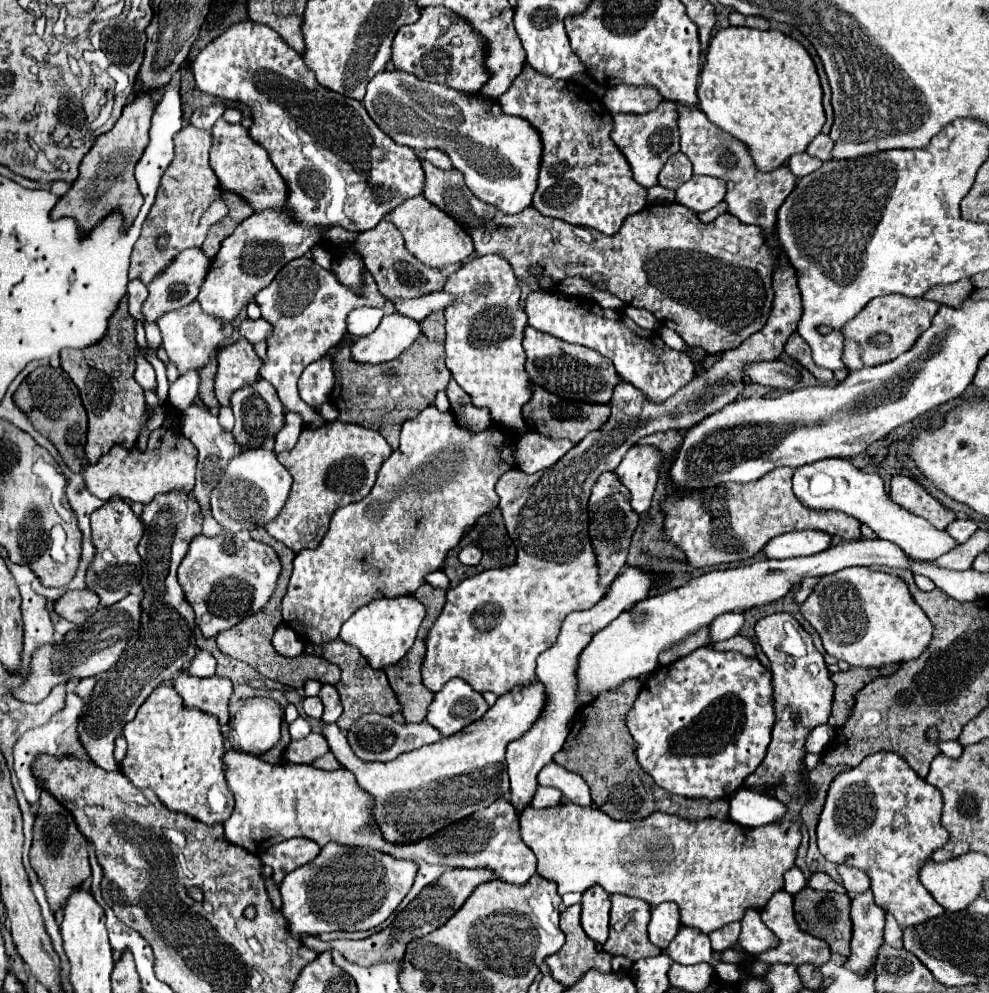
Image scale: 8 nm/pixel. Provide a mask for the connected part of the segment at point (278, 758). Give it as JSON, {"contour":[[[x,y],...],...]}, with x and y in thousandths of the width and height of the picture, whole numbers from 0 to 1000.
{"contour":[[[287,727],[287,729],[285,729],[285,743],[283,743],[283,747],[281,747],[277,753],[273,753],[271,757],[267,757],[263,763],[269,765],[269,767],[283,769],[283,767],[285,767],[285,759],[287,759],[287,755],[289,755],[291,749],[293,749],[293,739],[291,739],[291,729]]]}

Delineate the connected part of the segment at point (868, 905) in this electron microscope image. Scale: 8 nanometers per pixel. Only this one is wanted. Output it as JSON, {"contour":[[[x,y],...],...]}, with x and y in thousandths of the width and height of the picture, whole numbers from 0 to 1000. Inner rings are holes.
{"contour":[[[876,896],[872,900],[866,900],[861,904],[861,961],[855,969],[857,975],[866,977],[868,981],[876,981],[884,967],[888,953],[894,949],[894,916],[884,908],[882,896]]]}

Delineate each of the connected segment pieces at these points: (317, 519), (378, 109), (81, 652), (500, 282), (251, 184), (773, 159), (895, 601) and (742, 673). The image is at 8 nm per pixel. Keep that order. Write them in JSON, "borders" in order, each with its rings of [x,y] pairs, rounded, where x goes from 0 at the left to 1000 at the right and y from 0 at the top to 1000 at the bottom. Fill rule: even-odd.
{"borders":[[[[338,423],[326,431],[307,431],[299,449],[281,457],[283,467],[295,477],[297,485],[285,516],[267,530],[269,536],[297,556],[320,552],[332,536],[336,518],[342,512],[372,499],[386,465],[394,457],[396,451],[382,435],[362,427]]],[[[388,70],[374,81],[366,105],[382,129],[390,133],[400,145],[415,147],[421,153],[433,149],[449,151],[455,157],[457,167],[469,175],[469,181],[479,197],[491,205],[506,209],[510,216],[528,213],[538,205],[538,195],[544,189],[548,141],[544,131],[538,129],[534,121],[510,115],[504,101],[463,93],[451,85],[437,85],[406,70]]],[[[127,600],[125,604],[117,606],[111,612],[99,612],[95,620],[91,620],[83,630],[77,630],[71,634],[61,649],[44,649],[38,655],[34,655],[30,665],[30,677],[26,679],[26,687],[12,693],[12,701],[20,707],[36,709],[44,705],[51,695],[59,689],[67,689],[71,685],[83,685],[93,683],[103,677],[107,677],[121,659],[125,657],[129,645],[138,638],[142,624],[142,600]]],[[[504,256],[481,258],[453,278],[449,294],[461,300],[459,306],[449,312],[451,371],[459,381],[451,391],[451,399],[461,425],[477,435],[493,433],[499,429],[499,425],[510,433],[524,437],[532,435],[534,429],[528,423],[528,409],[536,399],[536,381],[530,371],[532,356],[528,350],[528,340],[534,320],[526,308],[526,288],[516,264]],[[487,286],[495,288],[495,292],[489,296],[481,294],[481,290]]],[[[222,119],[214,127],[214,149],[212,149],[212,167],[222,181],[222,187],[247,197],[253,203],[257,213],[267,209],[285,209],[289,203],[289,183],[273,163],[271,153],[253,139],[251,131],[245,125],[233,125]]],[[[742,26],[728,30],[718,40],[714,52],[706,87],[706,101],[706,109],[720,125],[754,145],[766,173],[781,173],[795,165],[801,155],[815,153],[815,147],[825,135],[829,135],[835,123],[831,109],[831,87],[819,54],[809,42],[793,36],[787,30],[770,32]]],[[[853,572],[845,578],[829,582],[815,606],[809,608],[809,616],[815,626],[829,638],[835,657],[847,665],[855,665],[859,671],[894,671],[902,667],[914,667],[930,661],[942,642],[942,628],[932,612],[922,604],[918,590],[912,582],[880,572]]],[[[708,653],[700,657],[700,661],[688,663],[677,671],[667,671],[665,677],[655,681],[633,721],[633,733],[645,747],[643,757],[647,771],[665,792],[679,800],[722,806],[738,804],[738,800],[752,790],[752,783],[768,771],[779,749],[783,725],[781,677],[772,673],[766,663]]]]}

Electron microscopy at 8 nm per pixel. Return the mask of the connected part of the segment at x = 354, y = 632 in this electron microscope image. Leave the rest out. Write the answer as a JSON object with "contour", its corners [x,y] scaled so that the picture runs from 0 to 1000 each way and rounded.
{"contour":[[[400,600],[400,602],[384,602],[366,612],[362,612],[356,622],[344,634],[344,642],[356,651],[360,651],[366,661],[376,669],[376,673],[388,673],[402,669],[404,663],[417,653],[421,645],[421,636],[431,620],[431,612],[419,600]]]}

